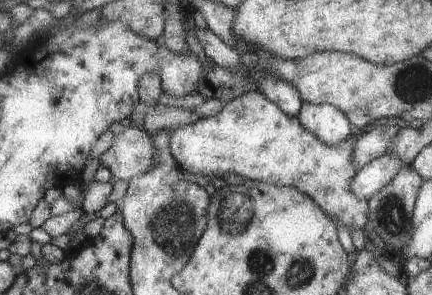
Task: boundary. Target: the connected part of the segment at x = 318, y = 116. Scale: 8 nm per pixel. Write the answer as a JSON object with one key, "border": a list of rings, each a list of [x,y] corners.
{"border":[[[303,102],[297,113],[297,119],[306,130],[327,145],[339,144],[351,133],[348,116],[331,104]]]}

